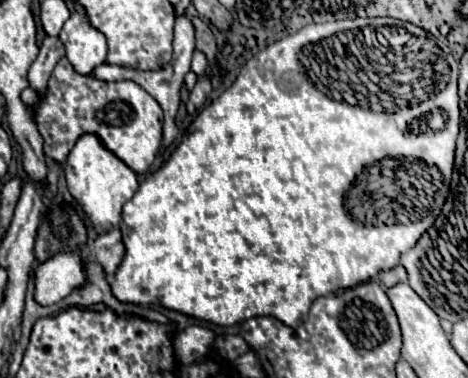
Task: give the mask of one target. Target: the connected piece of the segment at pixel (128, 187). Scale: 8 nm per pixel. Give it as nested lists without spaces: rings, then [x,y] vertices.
[[[84,133],[78,137],[76,145],[72,147],[64,163],[64,173],[72,197],[82,205],[82,209],[86,211],[98,233],[116,227],[116,223],[120,221],[122,205],[130,201],[134,191],[138,189],[136,173],[110,149],[106,149],[104,143],[94,133]]]

